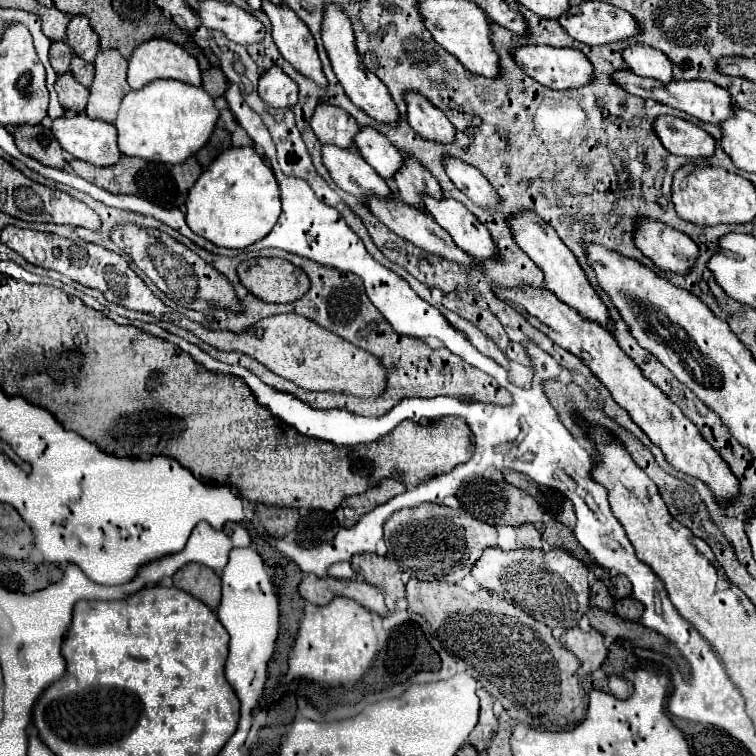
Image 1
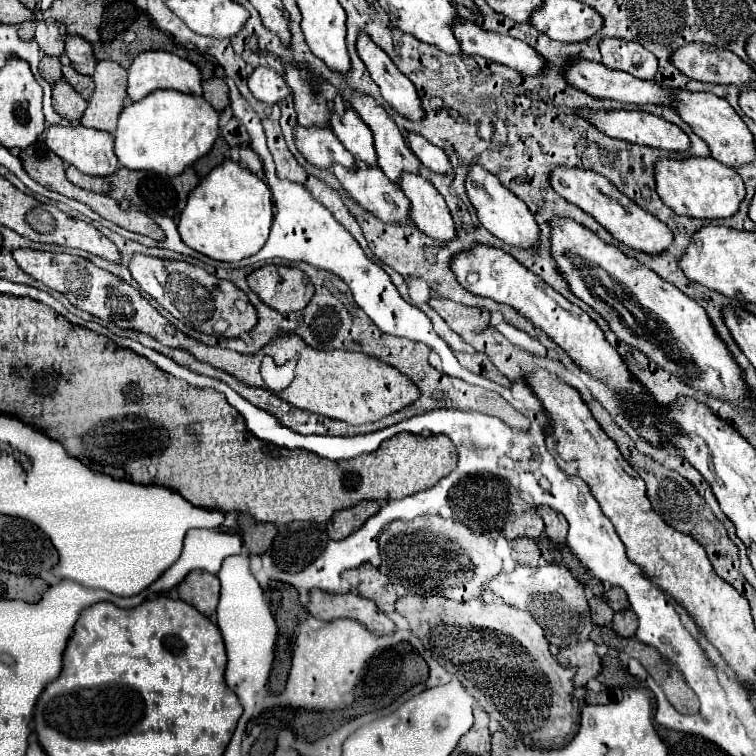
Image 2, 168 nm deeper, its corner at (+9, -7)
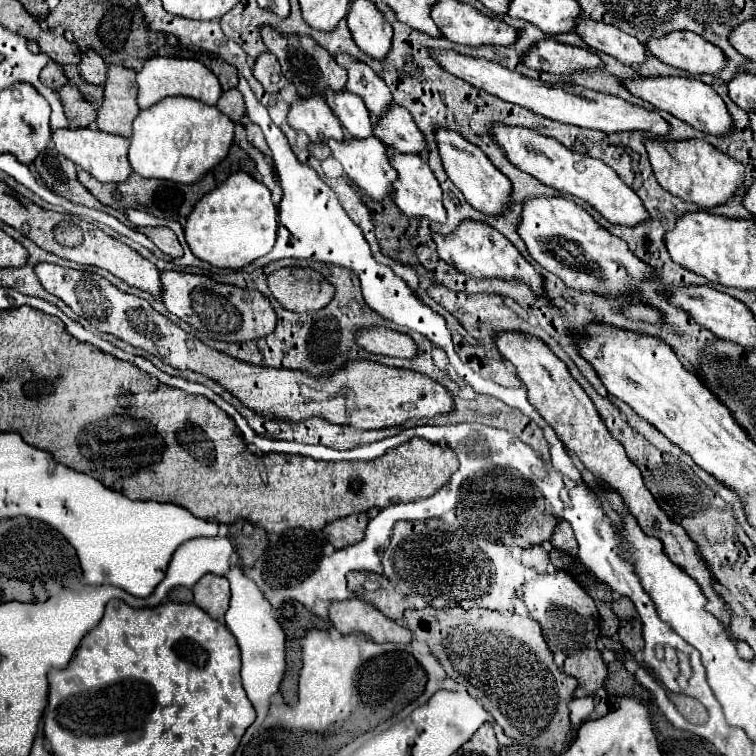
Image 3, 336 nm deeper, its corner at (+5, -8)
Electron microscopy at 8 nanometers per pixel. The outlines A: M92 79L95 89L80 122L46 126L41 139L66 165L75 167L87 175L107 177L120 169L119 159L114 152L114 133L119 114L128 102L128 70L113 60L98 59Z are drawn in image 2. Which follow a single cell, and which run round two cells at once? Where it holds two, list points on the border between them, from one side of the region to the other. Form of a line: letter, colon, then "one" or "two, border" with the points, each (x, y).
A: two, border (79, 123), (88, 127), (106, 130), (113, 134)

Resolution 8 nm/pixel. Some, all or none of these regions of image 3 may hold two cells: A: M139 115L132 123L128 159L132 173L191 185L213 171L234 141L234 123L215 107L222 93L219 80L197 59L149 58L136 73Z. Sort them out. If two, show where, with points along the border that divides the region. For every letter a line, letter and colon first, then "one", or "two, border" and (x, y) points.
A: two, border (213, 105), (188, 96), (168, 96), (155, 104), (140, 109)

